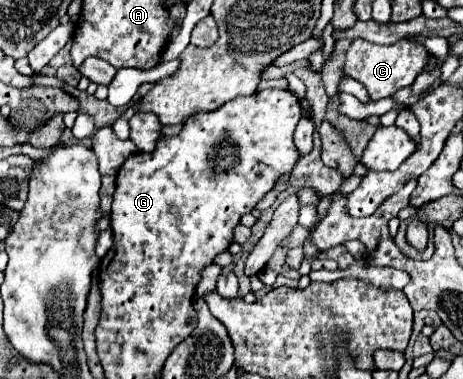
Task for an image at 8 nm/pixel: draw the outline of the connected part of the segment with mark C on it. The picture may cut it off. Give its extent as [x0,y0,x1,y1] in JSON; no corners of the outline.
[344,39,428,101]

